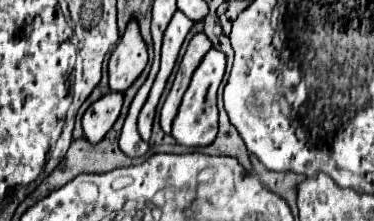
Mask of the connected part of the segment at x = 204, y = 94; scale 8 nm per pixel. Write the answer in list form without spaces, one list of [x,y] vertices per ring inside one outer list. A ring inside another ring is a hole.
[[[211,48],[205,58],[201,60],[201,64],[197,66],[193,78],[191,78],[191,84],[183,96],[183,102],[181,102],[181,108],[179,108],[179,114],[175,116],[173,120],[173,132],[171,136],[183,144],[183,146],[189,146],[189,148],[197,148],[197,146],[209,146],[215,136],[217,136],[217,88],[223,80],[223,74],[225,74],[225,62],[227,62],[227,56],[217,50],[217,48]]]

